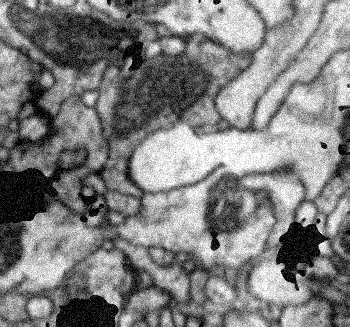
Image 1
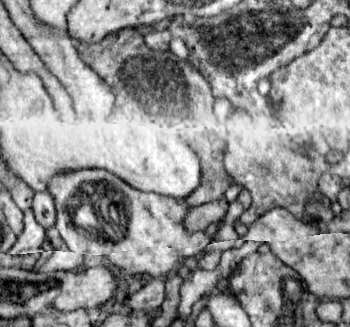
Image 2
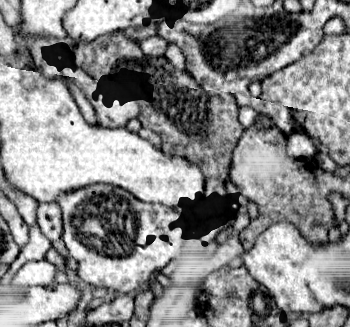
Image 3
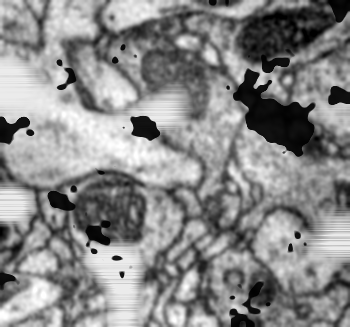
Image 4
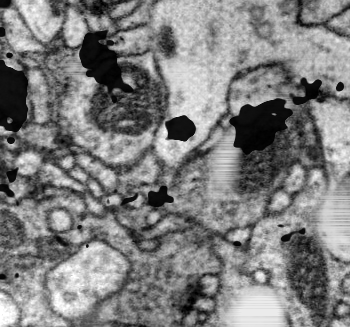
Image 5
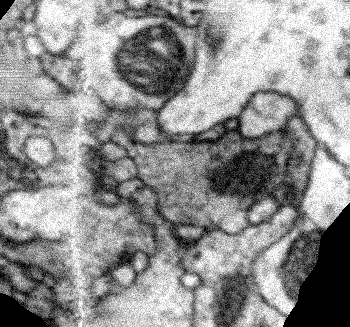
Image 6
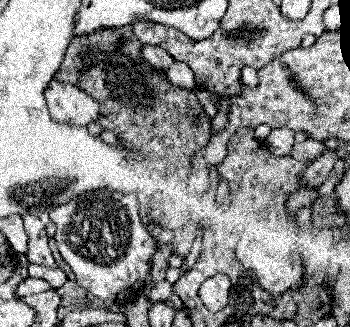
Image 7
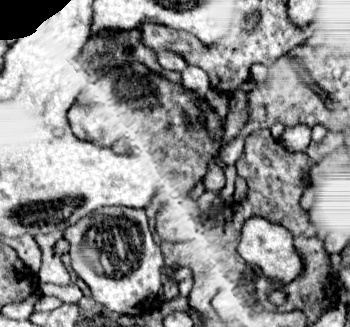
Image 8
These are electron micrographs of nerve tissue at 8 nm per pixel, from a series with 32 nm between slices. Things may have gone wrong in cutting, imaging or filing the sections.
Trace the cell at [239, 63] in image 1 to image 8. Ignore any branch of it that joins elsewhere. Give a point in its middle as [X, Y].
[149, 113]

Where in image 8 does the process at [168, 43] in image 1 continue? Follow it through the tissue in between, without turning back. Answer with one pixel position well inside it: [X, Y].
[168, 60]

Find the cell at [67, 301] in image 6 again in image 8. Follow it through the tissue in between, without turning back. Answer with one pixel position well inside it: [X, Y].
[310, 198]

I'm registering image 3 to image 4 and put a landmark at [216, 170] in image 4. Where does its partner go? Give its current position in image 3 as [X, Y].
[214, 184]

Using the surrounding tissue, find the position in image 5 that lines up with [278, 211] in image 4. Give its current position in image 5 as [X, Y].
[127, 266]

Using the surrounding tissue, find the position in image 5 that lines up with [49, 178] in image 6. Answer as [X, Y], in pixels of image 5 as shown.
[80, 238]

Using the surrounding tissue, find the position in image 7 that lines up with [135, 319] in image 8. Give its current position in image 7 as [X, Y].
[119, 305]

